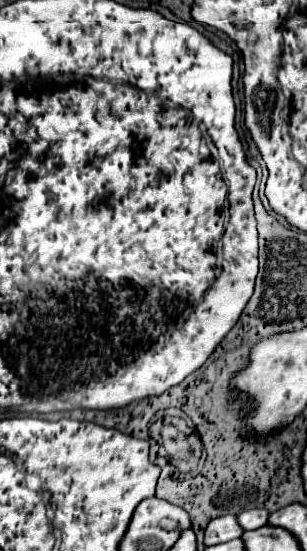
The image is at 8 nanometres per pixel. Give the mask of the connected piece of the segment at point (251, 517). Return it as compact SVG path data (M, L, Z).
M246 510L238 514L238 524L244 530L256 530L260 526L266 526L268 522L268 512L266 510Z

